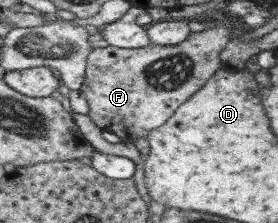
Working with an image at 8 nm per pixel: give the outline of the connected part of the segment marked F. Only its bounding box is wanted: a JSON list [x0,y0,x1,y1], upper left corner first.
[81,21,237,143]

